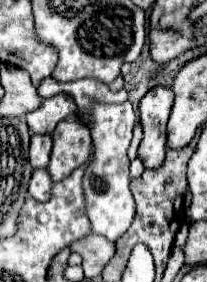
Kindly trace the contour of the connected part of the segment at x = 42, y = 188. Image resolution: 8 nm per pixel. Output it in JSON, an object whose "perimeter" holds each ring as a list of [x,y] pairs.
{"perimeter":[[[35,170],[29,182],[29,194],[39,200],[39,202],[47,202],[51,198],[51,176],[47,170]]]}

